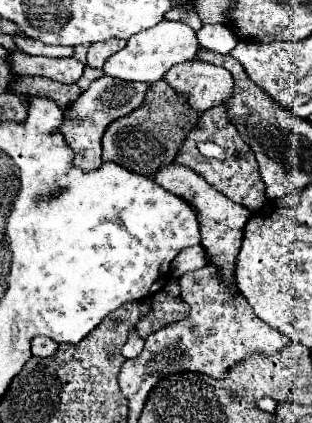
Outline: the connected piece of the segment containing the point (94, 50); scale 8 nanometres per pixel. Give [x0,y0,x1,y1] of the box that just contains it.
[88,38,126,68]

